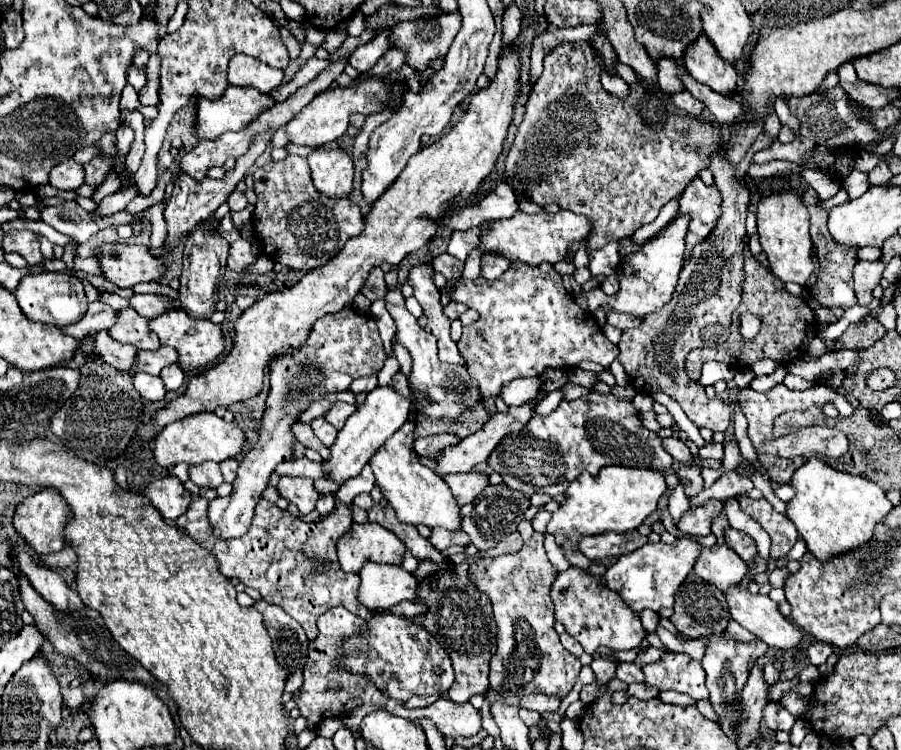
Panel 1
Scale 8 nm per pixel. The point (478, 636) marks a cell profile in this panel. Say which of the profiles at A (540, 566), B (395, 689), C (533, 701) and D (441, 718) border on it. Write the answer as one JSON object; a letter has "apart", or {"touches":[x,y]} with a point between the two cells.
{"A":{"touches":[493,620]},"B":{"touches":[442,647]},"C":"apart","D":{"touches":[455,701]}}

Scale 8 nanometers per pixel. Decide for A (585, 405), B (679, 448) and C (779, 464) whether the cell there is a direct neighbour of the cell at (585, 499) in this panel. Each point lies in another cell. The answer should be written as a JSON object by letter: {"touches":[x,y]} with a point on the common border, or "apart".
{"A":{"touches":[611,465]},"B":"apart","C":"apart"}

